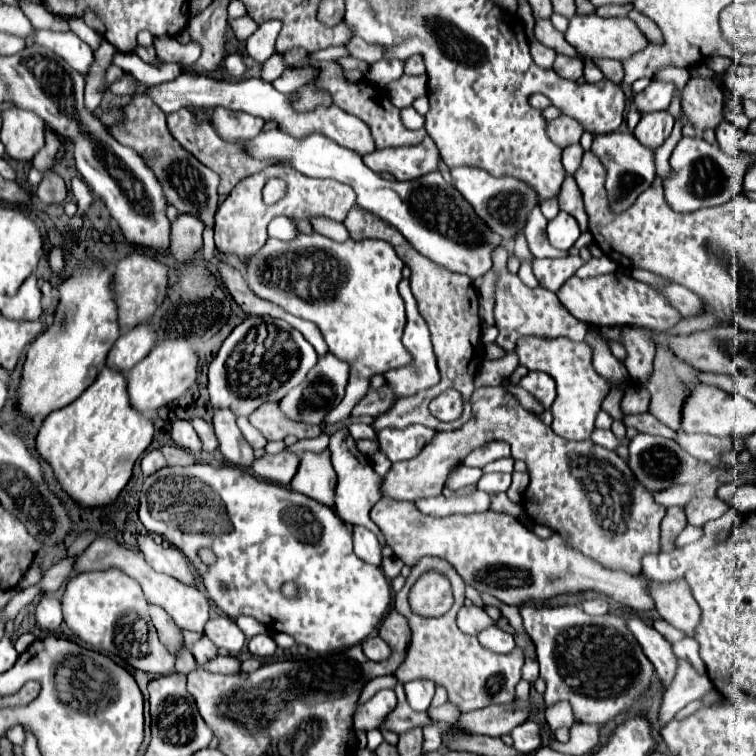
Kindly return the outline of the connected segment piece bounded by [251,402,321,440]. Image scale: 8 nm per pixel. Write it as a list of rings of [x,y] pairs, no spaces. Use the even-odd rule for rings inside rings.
[[[263,402],[253,414],[251,424],[265,434],[267,440],[283,440],[287,434],[295,434],[297,438],[313,438],[321,434],[319,426],[305,424],[305,422],[293,422],[289,420],[281,408],[279,402]]]

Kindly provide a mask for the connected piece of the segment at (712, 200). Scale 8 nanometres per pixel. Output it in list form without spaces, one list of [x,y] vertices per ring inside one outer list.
[[[683,136],[675,150],[671,152],[669,158],[669,176],[663,180],[663,190],[665,190],[665,200],[673,210],[679,214],[695,212],[701,208],[711,208],[711,206],[721,206],[741,194],[741,184],[743,176],[749,168],[753,158],[733,158],[725,154],[719,146],[711,146],[701,138],[687,138]]]

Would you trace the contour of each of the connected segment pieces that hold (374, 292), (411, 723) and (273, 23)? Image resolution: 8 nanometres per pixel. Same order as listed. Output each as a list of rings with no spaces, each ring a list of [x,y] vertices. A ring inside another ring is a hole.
[[[317,232],[297,234],[293,240],[287,240],[287,242],[269,238],[257,254],[245,258],[245,280],[251,292],[263,300],[269,300],[281,306],[283,310],[287,310],[297,318],[313,322],[321,330],[329,350],[337,354],[337,358],[347,360],[349,364],[347,394],[341,400],[341,404],[323,418],[321,428],[349,418],[353,406],[367,394],[371,376],[385,374],[391,368],[409,366],[413,362],[413,356],[401,342],[403,328],[405,328],[405,306],[403,306],[403,298],[397,292],[397,284],[401,280],[401,268],[403,268],[401,258],[395,254],[393,246],[385,240],[335,242]]]
[[[398,682],[394,691],[398,700],[397,708],[387,716],[385,724],[381,726],[383,730],[391,730],[391,732],[397,732],[397,734],[403,734],[403,732],[407,732],[411,728],[417,728],[417,726],[423,728],[423,726],[427,726],[431,722],[427,712],[417,712],[411,706],[407,706],[402,683]]]
[[[269,20],[261,24],[255,30],[255,34],[251,34],[247,40],[247,54],[255,62],[265,62],[271,54],[275,54],[275,40],[279,30],[281,30],[281,22],[277,20]]]

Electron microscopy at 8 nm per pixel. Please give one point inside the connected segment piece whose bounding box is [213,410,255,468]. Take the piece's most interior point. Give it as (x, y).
(233, 446)

